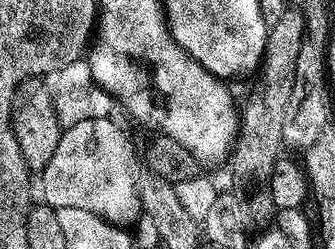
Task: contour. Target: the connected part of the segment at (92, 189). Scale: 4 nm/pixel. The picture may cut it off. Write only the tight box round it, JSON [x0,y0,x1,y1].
[31,118,139,222]

